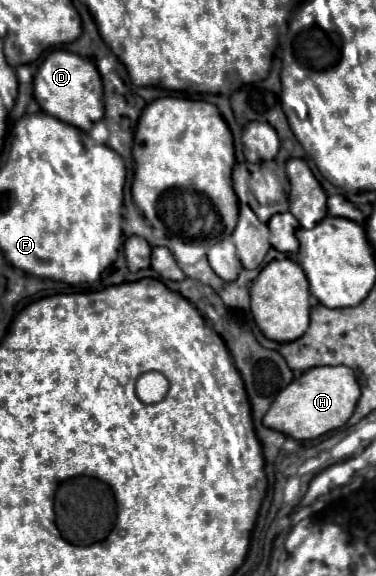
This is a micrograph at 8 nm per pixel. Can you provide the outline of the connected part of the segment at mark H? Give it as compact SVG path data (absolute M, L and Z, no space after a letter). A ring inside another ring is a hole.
M320 366L306 370L284 388L264 416L264 426L278 430L294 440L312 440L348 422L360 398L360 384L348 366Z

